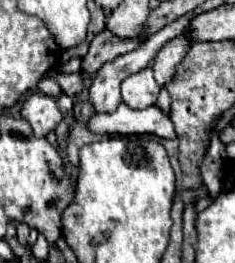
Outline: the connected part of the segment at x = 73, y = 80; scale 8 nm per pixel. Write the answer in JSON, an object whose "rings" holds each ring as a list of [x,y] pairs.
{"rings":[[[53,69],[49,75],[57,79],[57,83],[63,89],[63,93],[67,93],[69,97],[75,97],[83,89],[83,81],[81,81],[81,75],[79,73],[77,75],[75,73],[73,75],[63,75],[63,73],[57,73],[57,69]]]}

